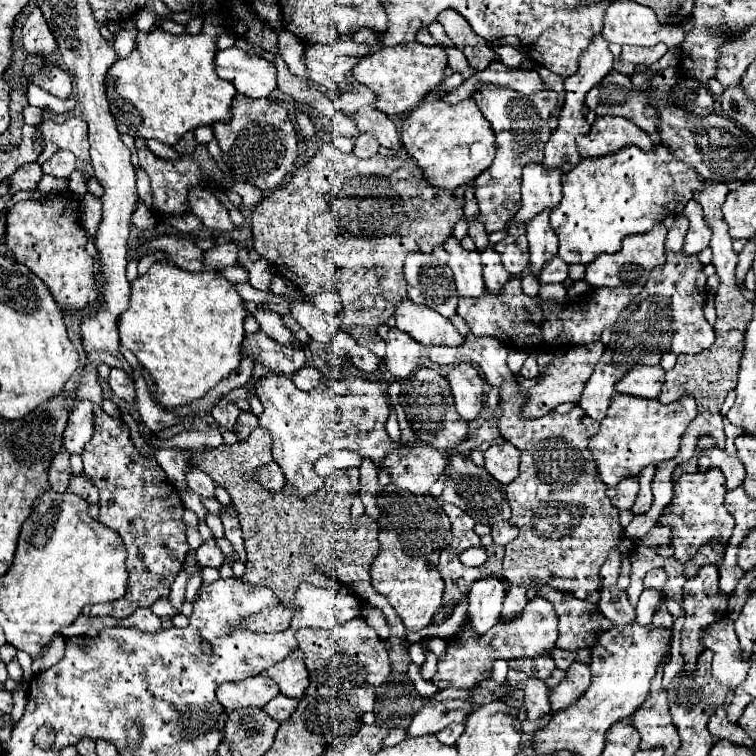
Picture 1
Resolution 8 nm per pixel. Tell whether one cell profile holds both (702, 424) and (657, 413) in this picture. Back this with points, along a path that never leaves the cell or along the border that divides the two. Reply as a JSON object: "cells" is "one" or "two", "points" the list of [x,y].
{"cells":"two","points":[[673,458],[681,448],[681,441],[687,427],[697,416],[698,407],[693,396],[681,397],[678,401],[669,404],[661,403],[658,399]]}

